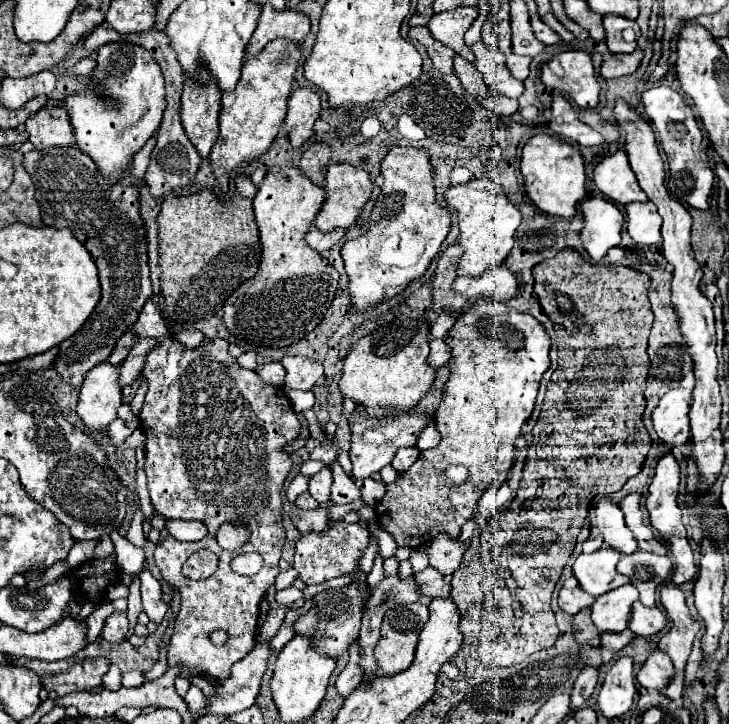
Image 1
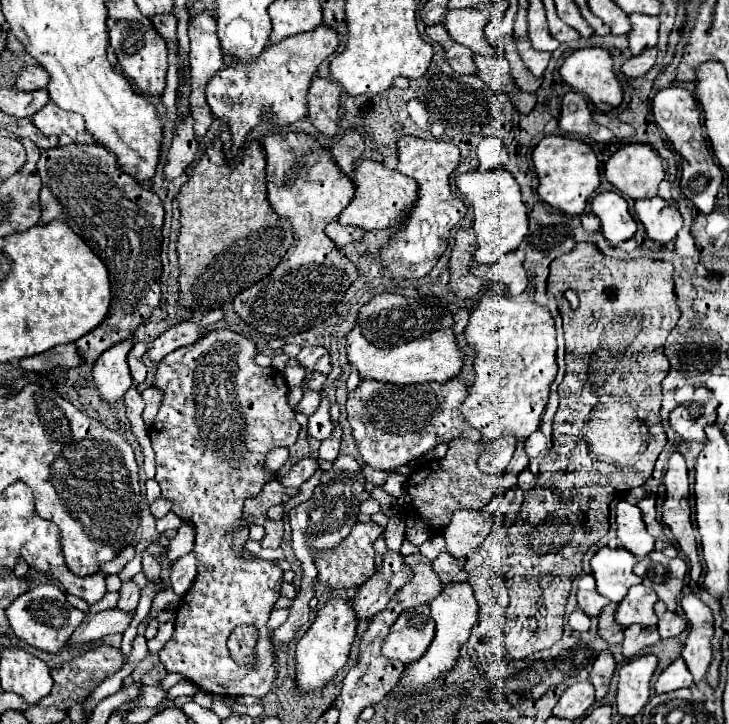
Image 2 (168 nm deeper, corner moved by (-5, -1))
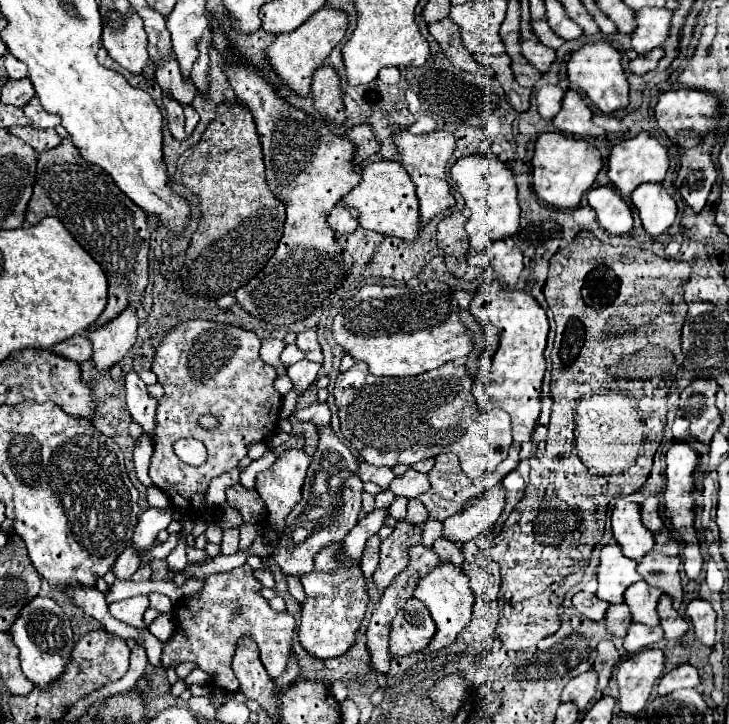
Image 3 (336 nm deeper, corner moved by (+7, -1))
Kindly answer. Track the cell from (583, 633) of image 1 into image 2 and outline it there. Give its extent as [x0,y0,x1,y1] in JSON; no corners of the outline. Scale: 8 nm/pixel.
[598,604,622,644]

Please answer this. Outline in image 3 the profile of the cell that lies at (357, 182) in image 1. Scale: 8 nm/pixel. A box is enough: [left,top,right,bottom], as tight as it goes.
[344,162,420,242]

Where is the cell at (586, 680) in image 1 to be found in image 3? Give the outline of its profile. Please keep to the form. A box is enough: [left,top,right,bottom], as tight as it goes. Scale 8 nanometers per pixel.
[594,640,620,690]

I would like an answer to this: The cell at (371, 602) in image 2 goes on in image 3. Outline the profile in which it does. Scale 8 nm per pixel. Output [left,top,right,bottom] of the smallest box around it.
[374,522,422,592]

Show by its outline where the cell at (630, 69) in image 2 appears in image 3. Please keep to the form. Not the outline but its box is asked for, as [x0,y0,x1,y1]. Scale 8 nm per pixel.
[630,48,664,74]

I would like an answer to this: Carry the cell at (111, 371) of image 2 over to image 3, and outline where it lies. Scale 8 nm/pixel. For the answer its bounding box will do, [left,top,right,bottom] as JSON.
[88,306,138,372]

